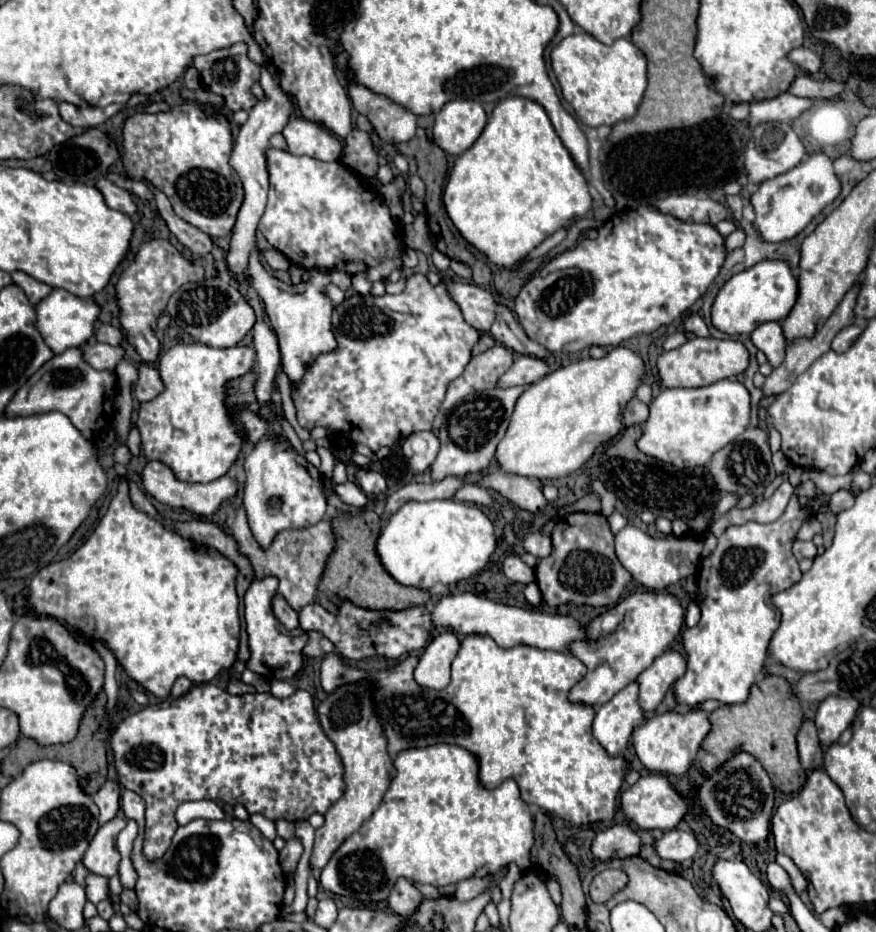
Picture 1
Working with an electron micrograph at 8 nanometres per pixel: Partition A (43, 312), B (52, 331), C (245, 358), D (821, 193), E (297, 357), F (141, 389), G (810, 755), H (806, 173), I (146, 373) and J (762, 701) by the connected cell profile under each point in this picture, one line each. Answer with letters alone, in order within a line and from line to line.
A B
C
D H
E
F I
G
J

